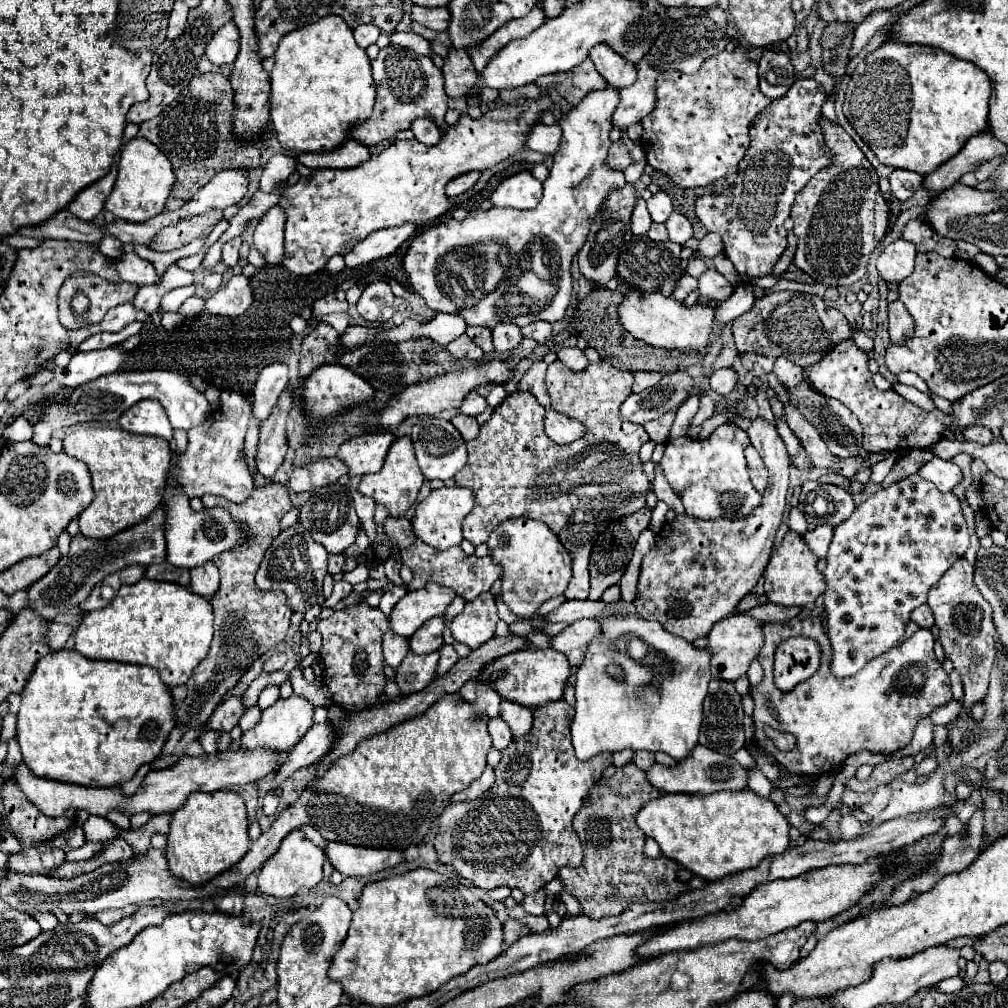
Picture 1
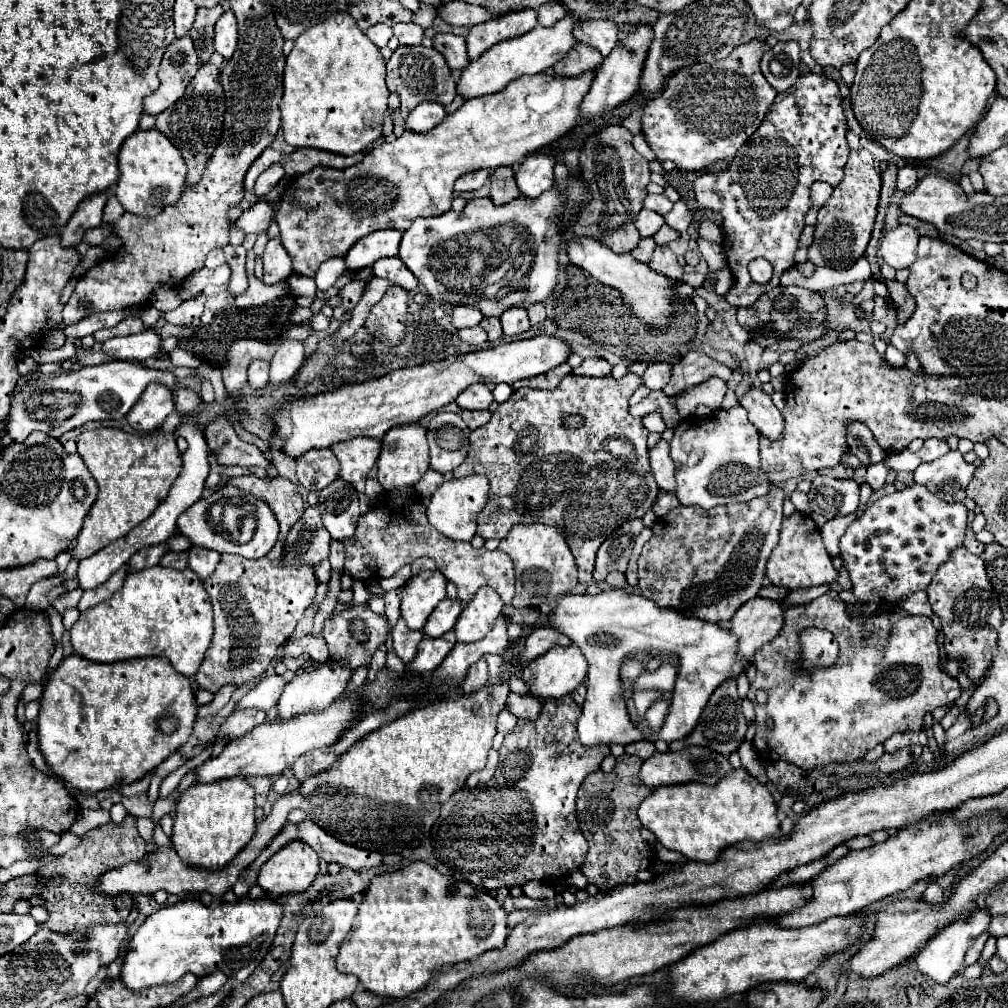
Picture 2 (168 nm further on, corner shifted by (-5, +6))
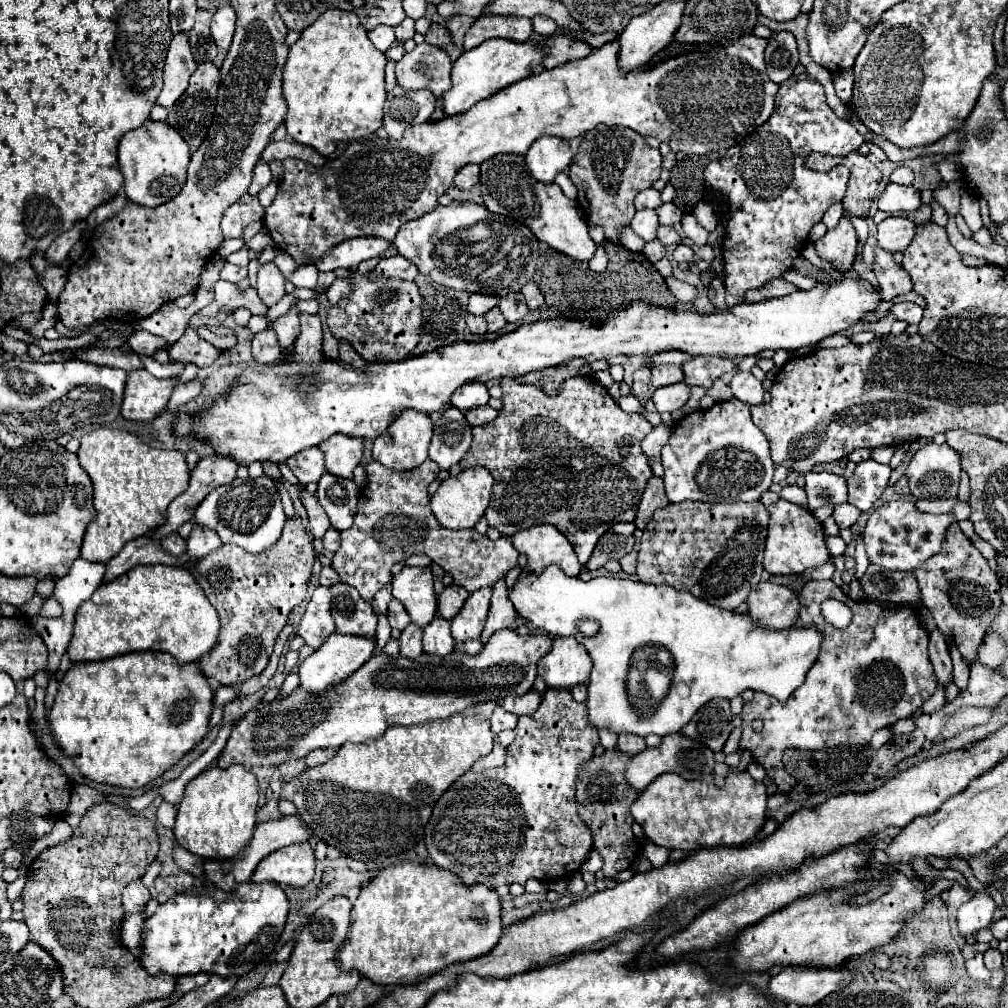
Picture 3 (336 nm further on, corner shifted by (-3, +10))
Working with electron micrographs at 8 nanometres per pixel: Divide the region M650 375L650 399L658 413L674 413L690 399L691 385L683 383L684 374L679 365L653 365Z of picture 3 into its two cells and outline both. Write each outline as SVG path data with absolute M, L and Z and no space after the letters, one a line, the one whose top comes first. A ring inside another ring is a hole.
M659 364L651 367L652 374L650 375L650 385L648 387L652 390L680 383L684 379L682 368L679 365Z
M676 383L667 385L667 387L659 387L650 391L650 399L656 405L656 412L658 413L674 413L678 409L682 409L686 405L686 401L690 399L691 385L683 383Z

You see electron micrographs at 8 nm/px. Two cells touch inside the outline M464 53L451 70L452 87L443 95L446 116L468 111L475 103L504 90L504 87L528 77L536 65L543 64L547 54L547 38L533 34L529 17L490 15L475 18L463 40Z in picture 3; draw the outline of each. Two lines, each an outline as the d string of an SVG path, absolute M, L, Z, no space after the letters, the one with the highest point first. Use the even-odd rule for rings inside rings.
M490 15L475 18L466 31L463 48L471 51L489 39L502 38L523 42L533 37L533 23L529 17Z
M535 34L523 42L494 38L481 43L471 51L464 50L451 70L452 87L443 95L446 116L468 111L475 103L504 90L504 87L528 77L536 65L543 64L547 54L547 38Z

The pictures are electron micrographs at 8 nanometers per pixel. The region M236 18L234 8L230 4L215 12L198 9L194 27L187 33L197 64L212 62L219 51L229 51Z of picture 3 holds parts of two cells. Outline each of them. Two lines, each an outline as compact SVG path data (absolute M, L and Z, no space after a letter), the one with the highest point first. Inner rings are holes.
M230 4L224 5L218 11L213 12L211 34L219 51L224 53L229 51L235 32L236 18L234 8Z
M199 8L195 15L194 27L187 33L194 61L197 64L212 62L219 52L211 34L212 18L213 11Z

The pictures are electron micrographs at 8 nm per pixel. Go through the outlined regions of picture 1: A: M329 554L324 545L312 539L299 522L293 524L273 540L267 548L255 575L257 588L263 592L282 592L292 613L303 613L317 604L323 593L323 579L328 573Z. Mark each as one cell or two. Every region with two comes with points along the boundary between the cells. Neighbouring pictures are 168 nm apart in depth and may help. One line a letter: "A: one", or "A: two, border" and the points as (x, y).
A: one

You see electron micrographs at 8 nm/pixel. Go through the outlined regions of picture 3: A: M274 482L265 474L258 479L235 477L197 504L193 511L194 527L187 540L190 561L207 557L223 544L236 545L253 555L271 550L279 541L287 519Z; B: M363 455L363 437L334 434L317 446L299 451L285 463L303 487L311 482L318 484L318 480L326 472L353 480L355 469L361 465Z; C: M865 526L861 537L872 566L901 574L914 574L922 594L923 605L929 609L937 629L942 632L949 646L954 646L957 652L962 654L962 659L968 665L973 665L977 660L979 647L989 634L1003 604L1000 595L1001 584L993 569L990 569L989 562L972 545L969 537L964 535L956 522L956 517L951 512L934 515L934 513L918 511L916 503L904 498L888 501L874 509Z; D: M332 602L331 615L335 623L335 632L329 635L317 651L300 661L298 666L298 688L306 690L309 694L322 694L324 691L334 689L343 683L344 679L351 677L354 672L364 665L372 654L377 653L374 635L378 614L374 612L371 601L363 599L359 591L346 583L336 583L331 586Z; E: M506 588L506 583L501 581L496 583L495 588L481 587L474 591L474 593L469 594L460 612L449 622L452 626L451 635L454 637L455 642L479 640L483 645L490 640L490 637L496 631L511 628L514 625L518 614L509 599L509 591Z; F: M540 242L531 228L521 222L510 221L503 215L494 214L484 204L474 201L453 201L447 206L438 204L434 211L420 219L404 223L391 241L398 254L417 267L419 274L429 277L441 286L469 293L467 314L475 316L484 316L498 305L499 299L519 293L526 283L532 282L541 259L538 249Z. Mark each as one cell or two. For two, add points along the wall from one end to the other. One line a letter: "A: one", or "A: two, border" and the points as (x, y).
A: two, border (194, 524), (196, 523), (213, 530), (222, 544)
B: two, border (317, 445), (323, 453), (325, 469), (327, 471)
C: two, border (956, 523), (954, 522), (947, 529), (941, 549), (914, 573)
D: two, border (335, 632), (354, 635), (373, 638)
E: two, border (493, 588), (491, 590), (490, 604), (485, 623), (479, 639)
F: two, border (469, 294), (474, 292), (491, 294), (498, 299)

